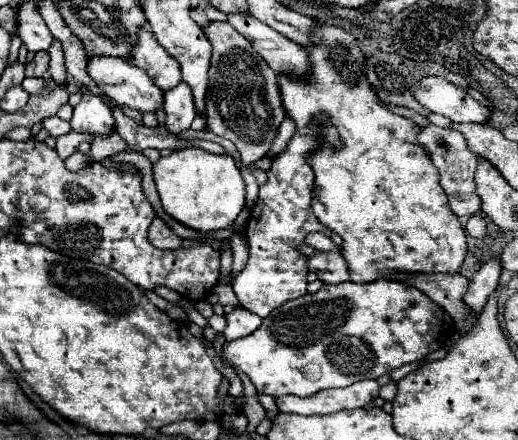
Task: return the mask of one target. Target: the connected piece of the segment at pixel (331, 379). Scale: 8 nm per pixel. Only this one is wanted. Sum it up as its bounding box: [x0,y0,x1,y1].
[223,278,453,398]

